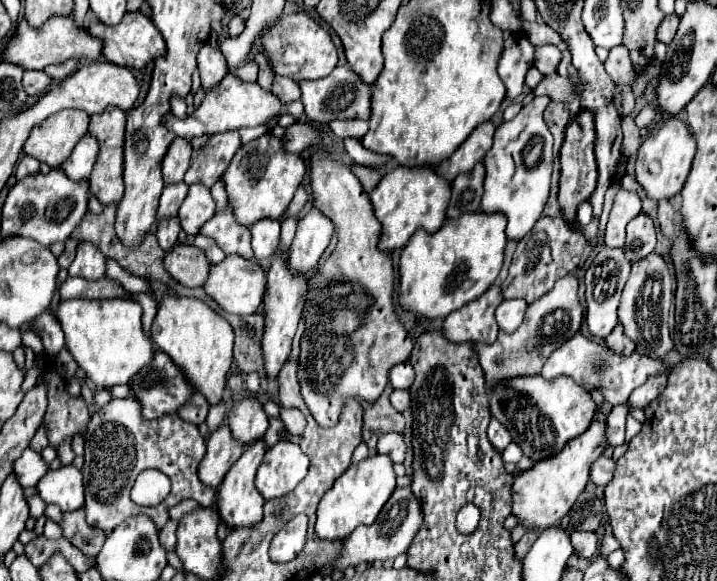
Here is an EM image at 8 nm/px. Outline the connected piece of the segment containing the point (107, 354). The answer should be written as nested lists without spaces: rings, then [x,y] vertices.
[[[131,299],[61,301],[55,311],[55,317],[65,333],[65,347],[87,373],[87,379],[103,389],[127,385],[145,365],[151,365],[155,347],[151,337],[143,331],[141,315],[141,305]]]

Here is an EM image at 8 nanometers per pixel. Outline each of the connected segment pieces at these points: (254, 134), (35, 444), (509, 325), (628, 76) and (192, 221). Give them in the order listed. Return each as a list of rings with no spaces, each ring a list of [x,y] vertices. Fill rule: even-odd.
[[[259,125],[259,127],[243,127],[243,129],[239,131],[239,135],[241,135],[241,143],[245,145],[245,143],[253,141],[253,139],[257,139],[259,135],[263,135],[265,131],[267,131],[265,125]]]
[[[41,423],[41,427],[37,429],[33,439],[30,441],[29,448],[37,453],[41,453],[49,445],[49,439],[47,439],[47,427],[45,423]]]
[[[505,299],[495,311],[499,329],[505,333],[513,333],[521,325],[525,309],[527,309],[527,303],[523,299]]]
[[[619,45],[619,47],[611,49],[611,53],[609,53],[607,61],[605,61],[605,71],[609,73],[609,77],[617,85],[629,85],[633,81],[633,77],[637,73],[635,73],[635,67],[631,63],[629,49],[625,45]]]
[[[191,185],[189,193],[179,209],[183,231],[197,235],[197,229],[215,215],[215,201],[205,185]]]

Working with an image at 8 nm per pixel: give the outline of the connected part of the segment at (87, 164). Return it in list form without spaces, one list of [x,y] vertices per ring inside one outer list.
[[[85,133],[85,137],[75,145],[71,157],[61,165],[61,169],[73,181],[87,179],[91,175],[97,155],[99,155],[99,141],[95,141],[95,137],[91,137],[91,133]]]

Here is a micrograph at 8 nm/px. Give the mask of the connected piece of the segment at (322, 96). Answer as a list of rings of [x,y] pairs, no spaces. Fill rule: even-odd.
[[[337,67],[331,75],[315,81],[299,81],[301,101],[305,105],[305,115],[315,123],[329,123],[333,119],[365,119],[371,115],[371,91],[373,85],[367,85],[359,75],[349,67]]]

